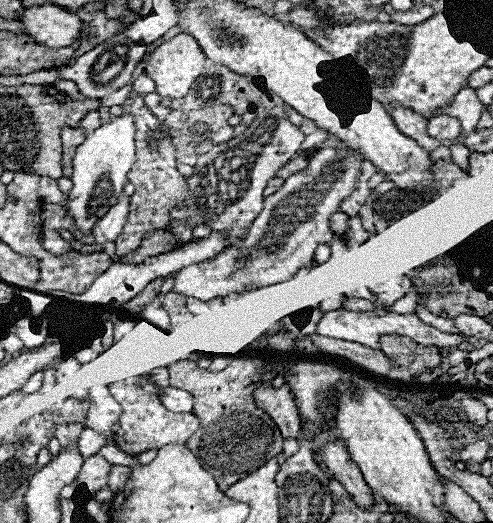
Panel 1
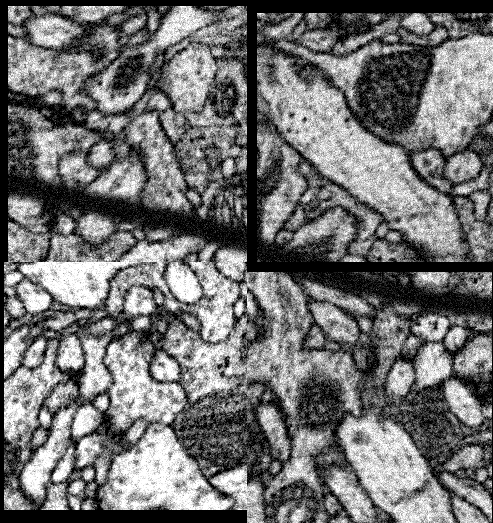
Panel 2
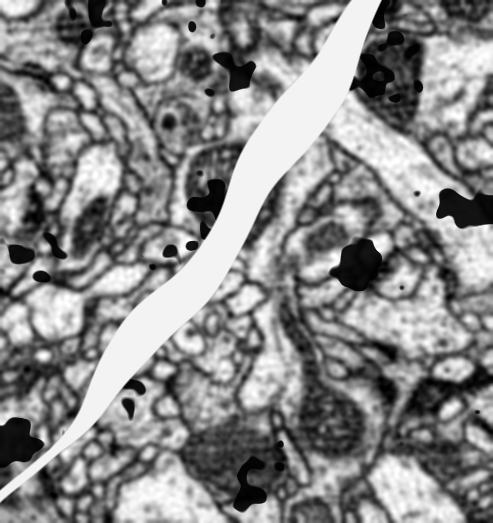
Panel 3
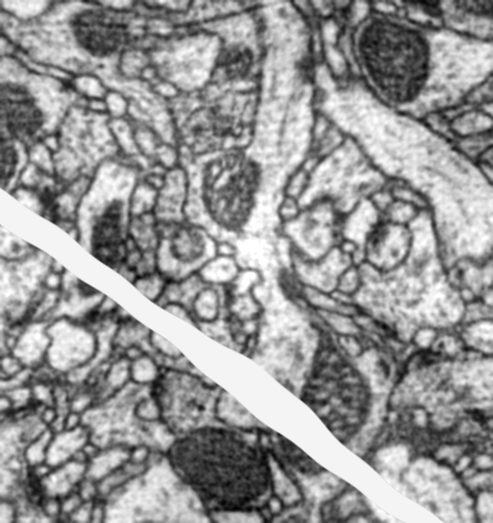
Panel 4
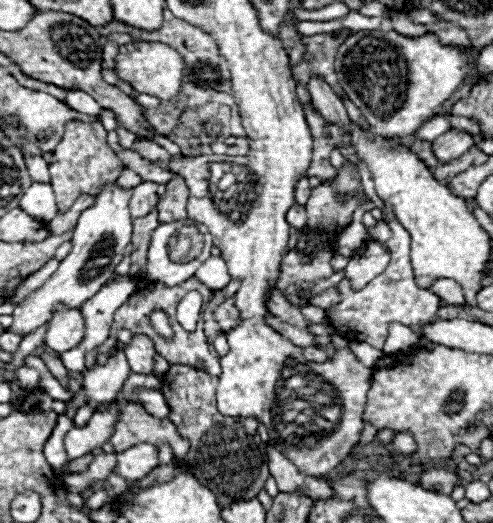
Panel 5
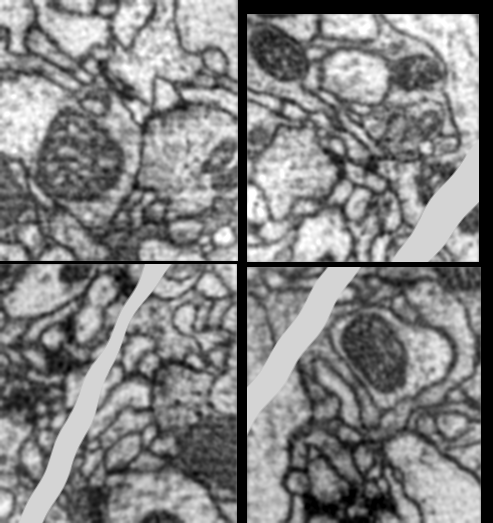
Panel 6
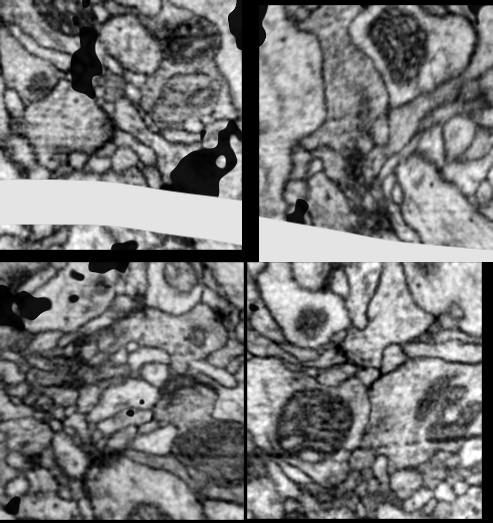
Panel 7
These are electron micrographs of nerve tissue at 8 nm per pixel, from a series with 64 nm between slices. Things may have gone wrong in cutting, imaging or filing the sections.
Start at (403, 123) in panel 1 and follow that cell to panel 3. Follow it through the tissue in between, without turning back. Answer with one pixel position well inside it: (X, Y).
(443, 151)

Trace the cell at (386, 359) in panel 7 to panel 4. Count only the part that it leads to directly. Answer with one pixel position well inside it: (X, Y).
(424, 338)

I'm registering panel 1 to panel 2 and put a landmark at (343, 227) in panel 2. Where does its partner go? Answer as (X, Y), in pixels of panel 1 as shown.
(335, 176)

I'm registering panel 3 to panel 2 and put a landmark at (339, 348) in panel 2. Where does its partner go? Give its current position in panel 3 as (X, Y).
(350, 379)

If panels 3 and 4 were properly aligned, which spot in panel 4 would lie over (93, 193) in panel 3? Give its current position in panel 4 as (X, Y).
(112, 190)

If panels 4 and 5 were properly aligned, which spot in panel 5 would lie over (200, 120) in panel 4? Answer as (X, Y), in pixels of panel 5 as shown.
(187, 126)

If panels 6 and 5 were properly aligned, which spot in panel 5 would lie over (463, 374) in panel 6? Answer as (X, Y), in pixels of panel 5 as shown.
(465, 96)

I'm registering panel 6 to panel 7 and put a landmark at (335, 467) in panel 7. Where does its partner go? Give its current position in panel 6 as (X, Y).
(101, 210)

